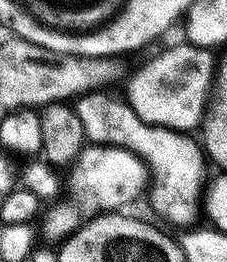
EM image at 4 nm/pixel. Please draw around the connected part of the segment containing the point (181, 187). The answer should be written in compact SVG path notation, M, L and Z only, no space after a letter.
M94 91L85 93L74 102L75 114L81 119L83 130L88 142L97 145L116 145L122 149L133 151L137 156L147 162L152 181L149 185L149 198L151 205L167 220L172 221L179 227L191 227L196 224L195 216L198 218L201 213L201 196L205 188L205 176L203 177L203 161L205 162L205 150L194 136L183 131L166 129L160 125L150 125L145 123L133 111L133 107L127 104L122 96L110 97L107 91Z

